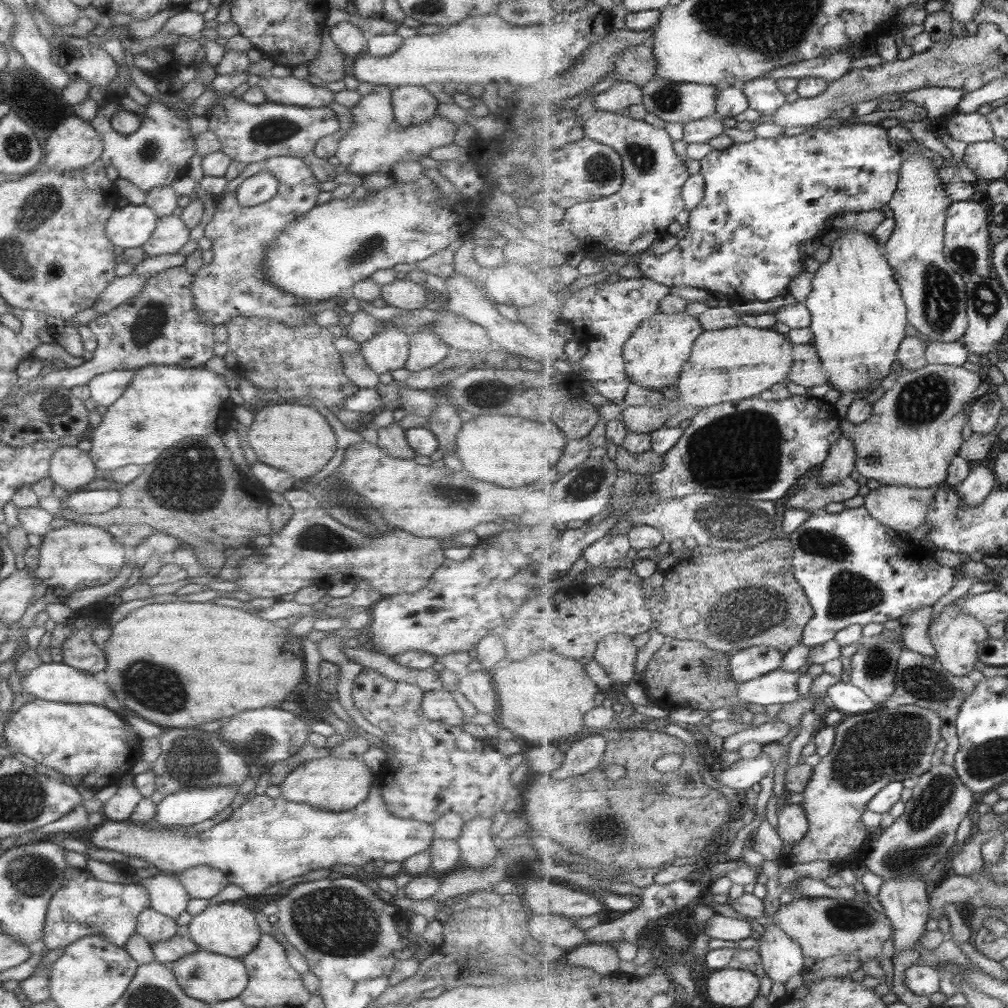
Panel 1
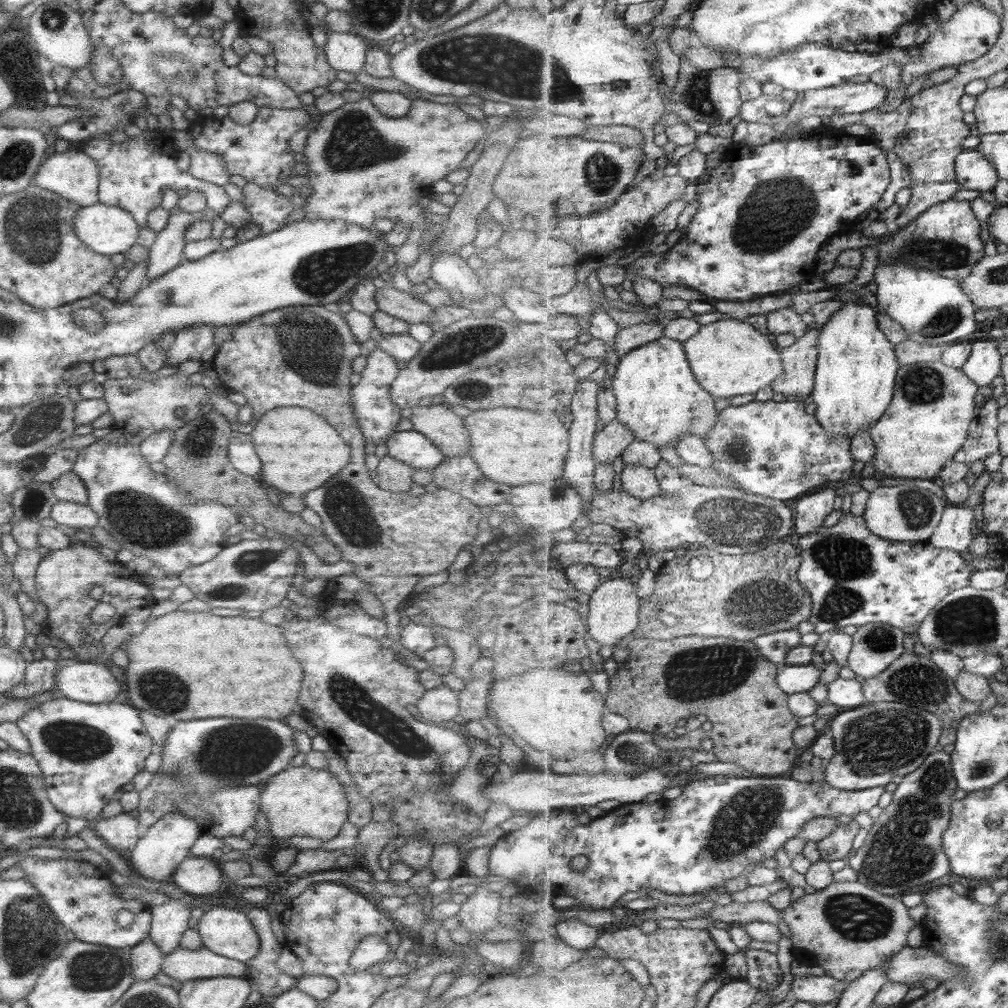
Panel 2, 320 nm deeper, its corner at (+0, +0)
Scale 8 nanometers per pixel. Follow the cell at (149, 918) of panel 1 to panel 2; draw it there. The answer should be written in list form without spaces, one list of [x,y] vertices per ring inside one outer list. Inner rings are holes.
[[[149,938],[130,947],[129,960],[132,982],[153,978],[160,971],[162,956],[163,954]]]

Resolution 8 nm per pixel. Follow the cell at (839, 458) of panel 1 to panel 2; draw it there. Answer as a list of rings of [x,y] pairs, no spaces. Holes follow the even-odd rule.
[[[836,486],[805,495],[795,506],[794,528],[799,537],[815,532],[823,526],[825,518],[835,510]]]

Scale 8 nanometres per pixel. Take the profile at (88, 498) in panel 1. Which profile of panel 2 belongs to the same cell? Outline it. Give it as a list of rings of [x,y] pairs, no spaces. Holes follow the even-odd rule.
[[[58,501],[51,506],[48,517],[61,531],[64,527],[87,530],[97,524],[95,513],[89,507],[73,502]]]

